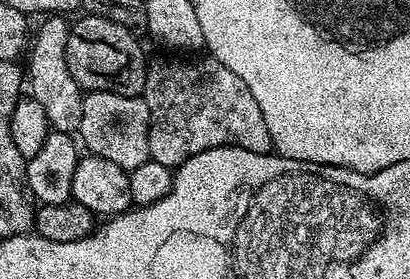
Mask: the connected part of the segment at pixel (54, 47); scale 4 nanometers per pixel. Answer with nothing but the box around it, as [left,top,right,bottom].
[25,16,85,134]

